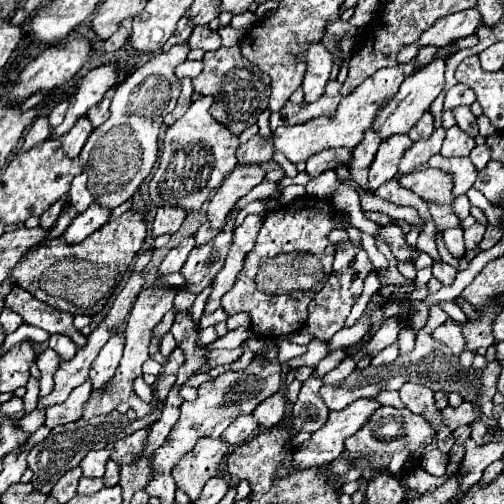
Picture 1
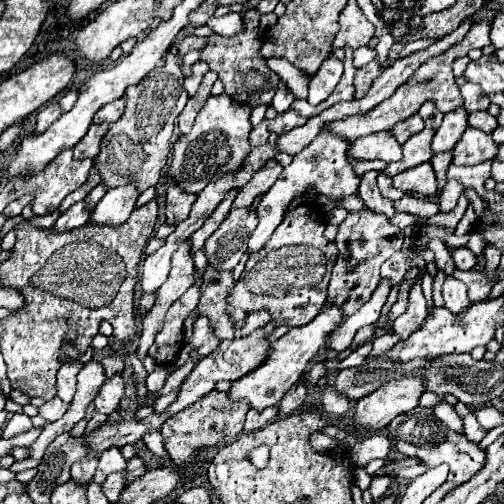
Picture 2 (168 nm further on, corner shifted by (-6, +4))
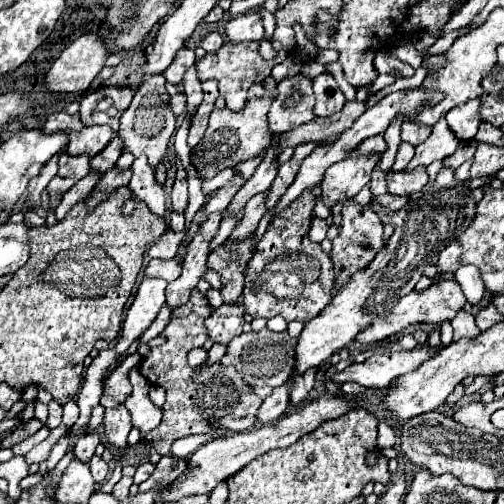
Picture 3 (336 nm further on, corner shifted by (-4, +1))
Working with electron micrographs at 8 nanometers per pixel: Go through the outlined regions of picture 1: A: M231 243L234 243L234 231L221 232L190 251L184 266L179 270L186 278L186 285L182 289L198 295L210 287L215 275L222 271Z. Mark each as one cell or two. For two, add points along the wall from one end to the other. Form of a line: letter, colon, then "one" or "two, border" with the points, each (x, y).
A: one

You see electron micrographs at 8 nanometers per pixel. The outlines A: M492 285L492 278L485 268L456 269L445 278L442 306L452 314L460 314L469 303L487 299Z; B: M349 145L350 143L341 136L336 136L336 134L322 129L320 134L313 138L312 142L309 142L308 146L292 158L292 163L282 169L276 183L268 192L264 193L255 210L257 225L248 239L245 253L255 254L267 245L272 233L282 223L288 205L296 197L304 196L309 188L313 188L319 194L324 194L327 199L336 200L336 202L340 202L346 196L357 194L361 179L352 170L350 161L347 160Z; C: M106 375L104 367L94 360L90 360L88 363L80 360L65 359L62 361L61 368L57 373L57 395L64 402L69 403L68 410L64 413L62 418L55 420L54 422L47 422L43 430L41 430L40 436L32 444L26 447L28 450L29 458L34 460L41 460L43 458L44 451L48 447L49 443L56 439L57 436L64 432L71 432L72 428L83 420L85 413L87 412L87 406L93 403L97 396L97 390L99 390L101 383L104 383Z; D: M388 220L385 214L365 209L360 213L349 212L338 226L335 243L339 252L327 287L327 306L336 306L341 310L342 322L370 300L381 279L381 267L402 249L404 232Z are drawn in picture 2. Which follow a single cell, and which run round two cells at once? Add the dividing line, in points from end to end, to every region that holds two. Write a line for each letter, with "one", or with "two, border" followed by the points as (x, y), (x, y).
A: two, border (452, 274), (466, 286), (466, 293), (470, 302)
B: one
C: two, border (85, 364), (76, 374), (76, 388), (71, 403)
D: one

